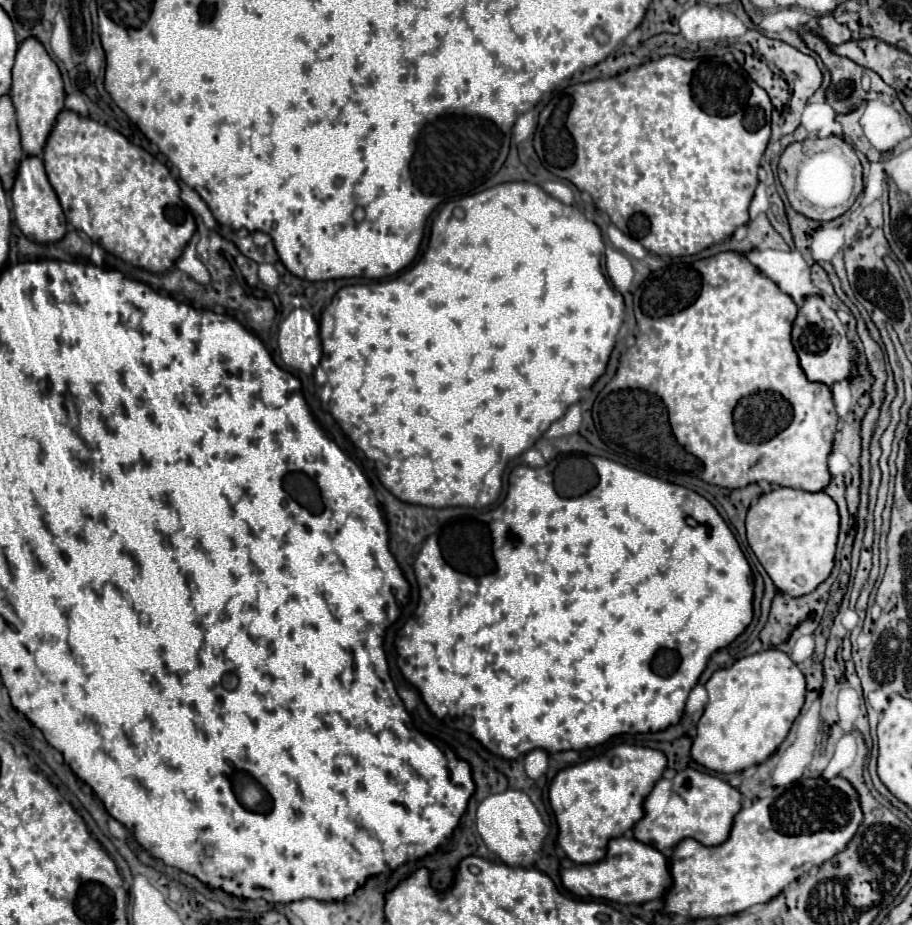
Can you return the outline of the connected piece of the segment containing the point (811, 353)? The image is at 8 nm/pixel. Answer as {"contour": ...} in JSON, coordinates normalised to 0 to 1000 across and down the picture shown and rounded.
{"contour":[[[900,320],[885,322],[883,331],[876,333],[870,352],[870,374],[878,389],[878,398],[889,413],[913,417],[922,411],[931,411],[940,400],[940,391],[935,389],[935,372],[929,365],[929,355],[920,348],[916,335],[907,331]]]}

